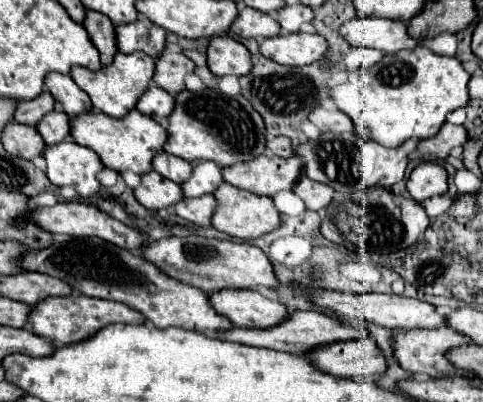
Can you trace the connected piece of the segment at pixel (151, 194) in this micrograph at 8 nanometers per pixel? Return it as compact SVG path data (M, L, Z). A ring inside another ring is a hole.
M155 171L141 175L141 185L133 189L135 199L147 207L147 209L163 209L175 205L179 199L183 199L183 191L177 183L171 183L169 179L159 177Z

